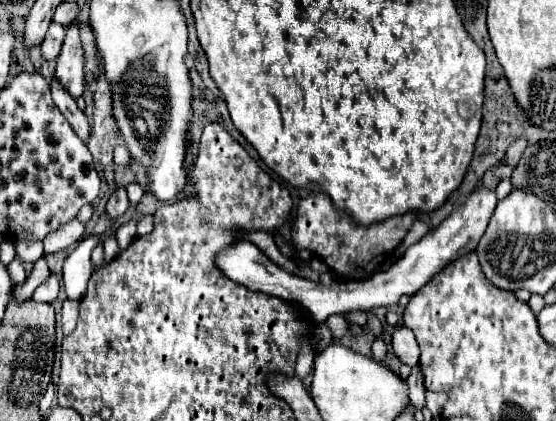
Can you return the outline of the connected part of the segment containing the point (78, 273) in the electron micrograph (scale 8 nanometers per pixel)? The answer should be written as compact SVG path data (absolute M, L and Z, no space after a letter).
M109 229L103 235L95 235L95 237L85 237L77 249L65 259L63 265L63 285L65 285L65 293L69 299L81 299L87 291L87 281L93 273L93 265L91 265L91 251L97 245L97 241L105 241L107 235L115 233L115 229Z

